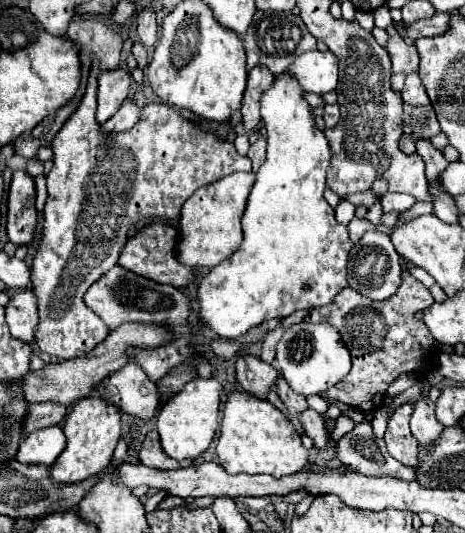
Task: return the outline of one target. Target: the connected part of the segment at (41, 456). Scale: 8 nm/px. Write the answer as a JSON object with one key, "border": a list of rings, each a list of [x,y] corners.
{"border":[[[60,426],[42,428],[26,436],[26,440],[20,444],[16,460],[20,464],[52,466],[60,456],[60,452],[64,450],[64,446],[66,446],[66,436]]]}

